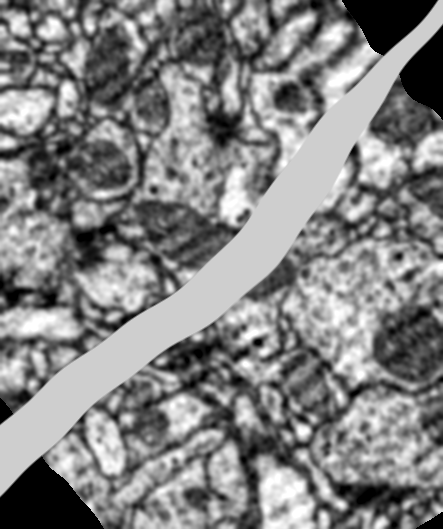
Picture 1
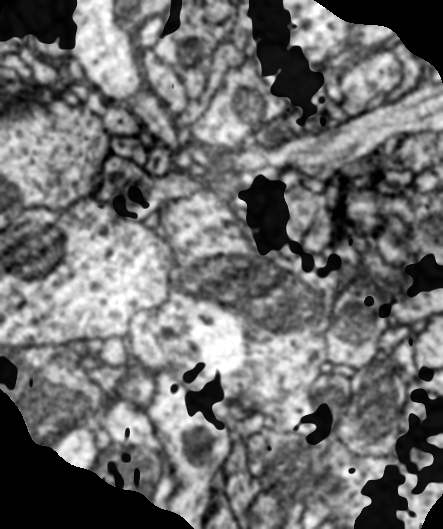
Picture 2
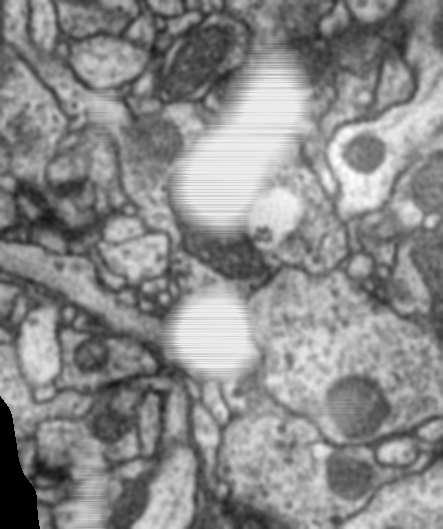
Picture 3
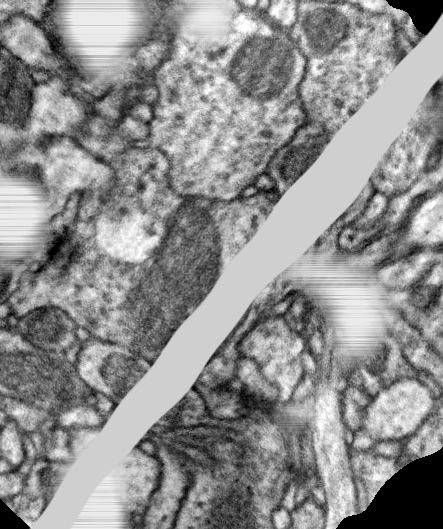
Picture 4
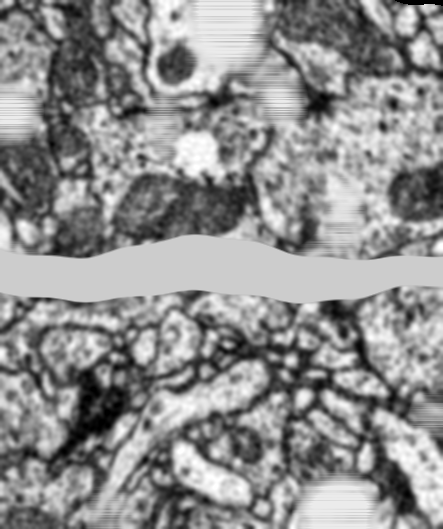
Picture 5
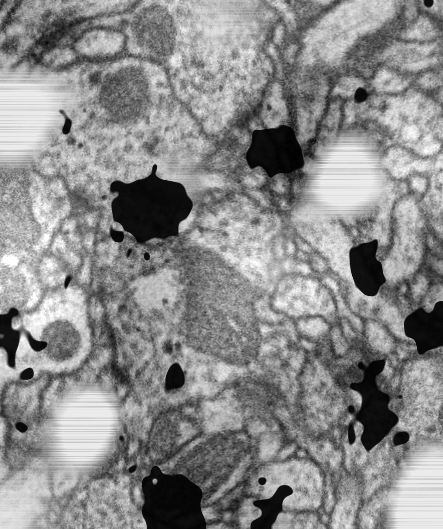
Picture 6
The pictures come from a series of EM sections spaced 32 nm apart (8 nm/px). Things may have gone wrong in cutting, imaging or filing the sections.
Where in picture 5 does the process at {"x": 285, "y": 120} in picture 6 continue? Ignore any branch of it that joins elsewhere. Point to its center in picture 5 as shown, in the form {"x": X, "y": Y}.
{"x": 361, "y": 383}

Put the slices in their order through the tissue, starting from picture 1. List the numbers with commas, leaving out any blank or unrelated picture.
1, 4, 2, 3, 5, 6

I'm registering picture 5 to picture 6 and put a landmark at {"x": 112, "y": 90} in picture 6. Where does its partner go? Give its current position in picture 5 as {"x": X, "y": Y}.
{"x": 427, "y": 182}

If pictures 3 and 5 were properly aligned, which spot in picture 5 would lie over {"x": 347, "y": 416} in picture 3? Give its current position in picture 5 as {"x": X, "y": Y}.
{"x": 423, "y": 210}

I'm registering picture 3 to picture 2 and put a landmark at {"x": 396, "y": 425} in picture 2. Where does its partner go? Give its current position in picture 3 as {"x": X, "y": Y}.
{"x": 200, "y": 24}

